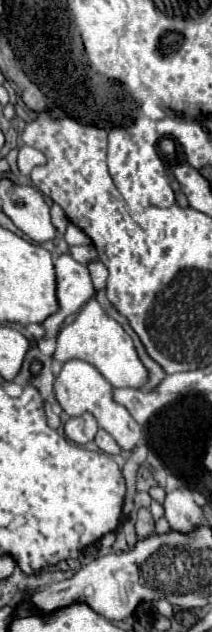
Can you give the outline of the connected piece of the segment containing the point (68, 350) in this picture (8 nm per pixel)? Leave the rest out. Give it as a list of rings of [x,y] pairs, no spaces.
[[[93,298],[85,304],[85,308],[79,310],[79,314],[71,324],[61,328],[57,336],[57,348],[55,348],[53,360],[63,364],[73,358],[91,362],[91,366],[95,366],[113,388],[125,388],[125,386],[141,388],[147,382],[147,370],[137,358],[131,336],[119,326],[119,322],[109,318]]]

